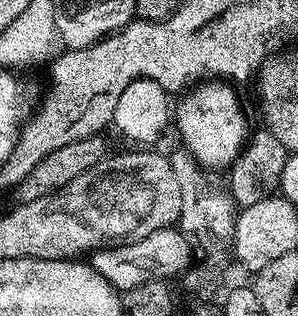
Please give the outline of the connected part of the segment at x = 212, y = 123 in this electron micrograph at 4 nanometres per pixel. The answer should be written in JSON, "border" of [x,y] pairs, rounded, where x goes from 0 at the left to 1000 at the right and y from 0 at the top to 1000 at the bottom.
{"border":[[[688,272],[671,285],[678,291],[651,288],[651,304],[624,301],[607,332],[591,332],[587,342],[587,386],[607,399],[607,418],[634,440],[641,465],[661,478],[661,494],[688,519],[745,519],[765,525],[779,519],[782,503],[795,497],[799,481],[809,478],[815,459],[829,443],[829,415],[822,418],[822,367],[809,358],[809,329],[795,320],[795,304],[779,291],[785,282],[768,272],[728,272],[742,278],[701,278],[715,272]]]}

